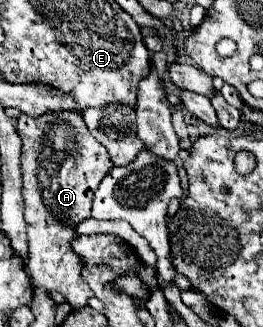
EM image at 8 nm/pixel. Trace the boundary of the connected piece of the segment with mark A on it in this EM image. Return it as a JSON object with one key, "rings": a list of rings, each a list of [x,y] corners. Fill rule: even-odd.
{"rings":[[[71,111],[43,113],[39,117],[21,113],[17,119],[17,133],[23,141],[21,173],[29,237],[27,271],[31,273],[35,287],[45,289],[47,293],[59,291],[71,309],[81,309],[95,293],[83,283],[83,259],[71,249],[71,241],[79,239],[75,225],[91,217],[93,193],[113,167],[109,153],[89,133],[83,117]]]}

